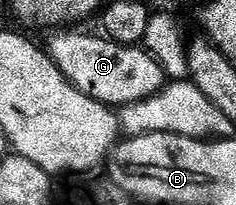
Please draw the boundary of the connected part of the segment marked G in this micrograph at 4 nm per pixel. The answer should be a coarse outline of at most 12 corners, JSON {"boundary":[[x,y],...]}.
{"boundary":[[50,32],[76,89],[110,107],[147,99],[165,72],[144,47]]}

